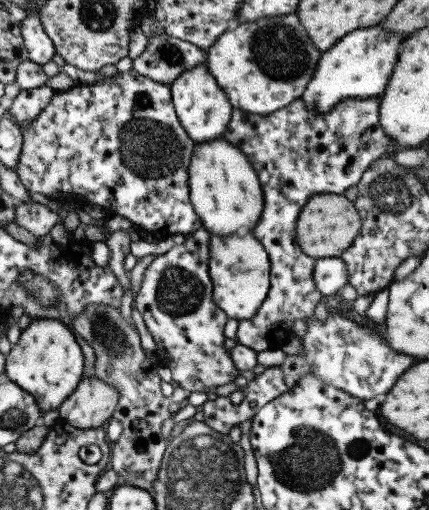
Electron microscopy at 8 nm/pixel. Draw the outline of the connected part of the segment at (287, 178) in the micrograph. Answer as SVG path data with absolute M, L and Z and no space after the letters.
M380 95L365 99L347 98L337 102L332 110L318 114L313 110L308 110L299 97L289 105L267 115L241 113L240 109L231 111L231 119L221 139L236 145L241 150L256 171L261 184L263 207L251 232L267 252L270 269L270 286L259 309L251 319L238 320L234 337L237 343L255 352L280 349L314 315L313 309L322 295L313 283L314 259L306 256L297 247L295 221L297 221L299 211L313 194L342 194L345 189L358 182L370 163L392 148L390 137L385 135L379 127L379 102Z

